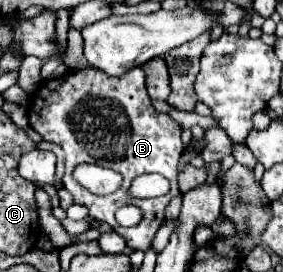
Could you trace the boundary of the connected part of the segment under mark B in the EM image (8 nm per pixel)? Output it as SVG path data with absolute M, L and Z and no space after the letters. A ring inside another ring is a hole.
M135 67L121 77L109 77L99 69L83 69L61 79L51 79L49 83L45 81L33 95L29 123L45 141L61 145L67 153L67 173L63 183L65 189L73 193L75 203L83 203L87 209L91 209L91 219L109 223L125 239L127 247L147 251L157 229L165 221L165 207L179 195L177 163L185 151L185 145L181 141L183 129L179 123L153 109L141 67ZM81 163L93 163L121 173L121 187L111 195L93 195L73 179L73 169ZM143 173L161 173L165 179L169 179L169 193L157 199L131 201L125 193L131 181ZM123 205L137 205L141 209L143 219L139 225L123 229L115 221L115 211Z

